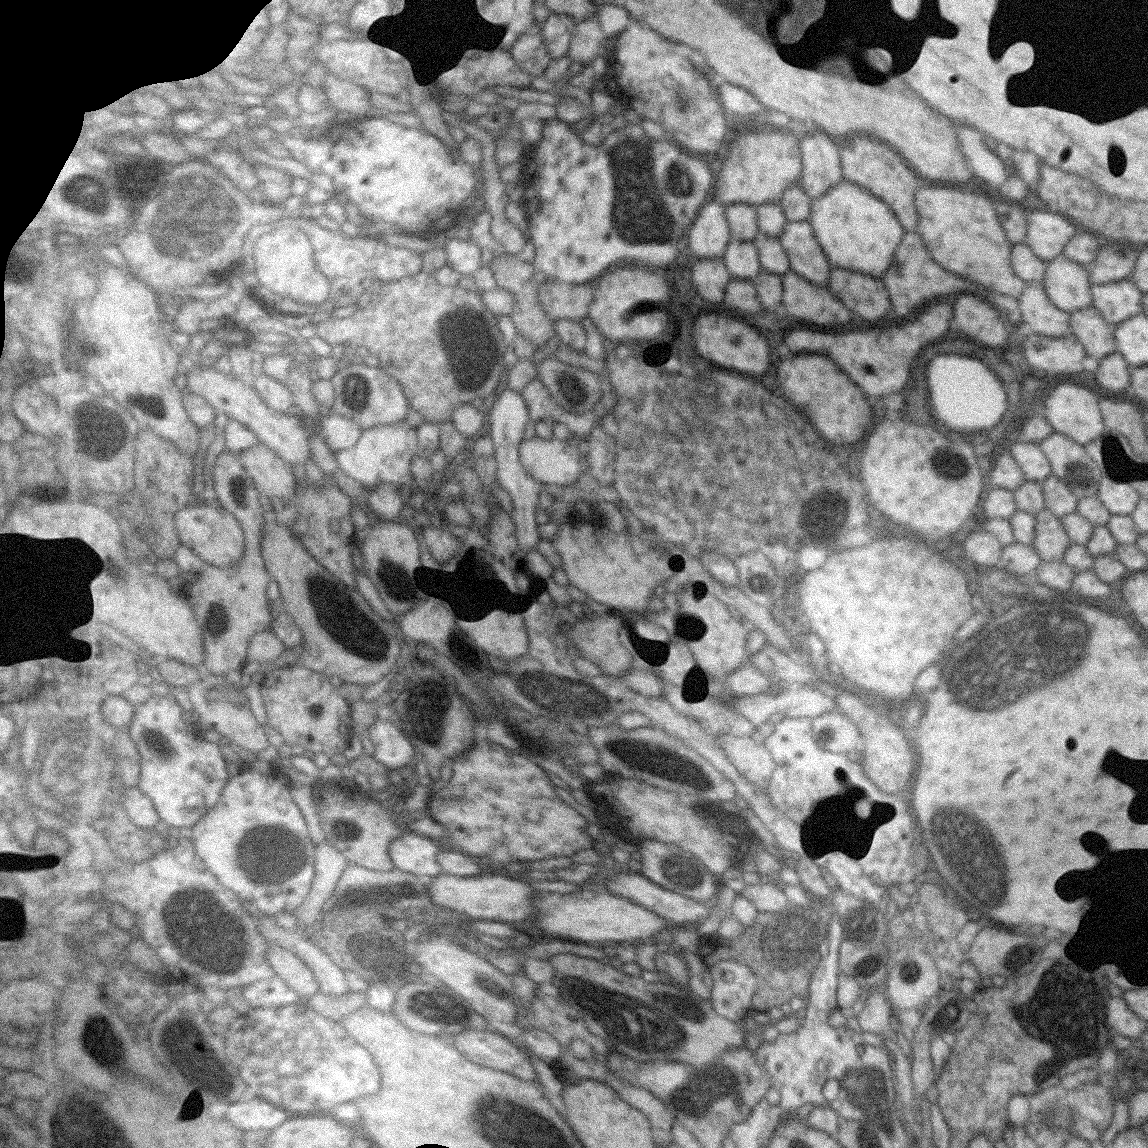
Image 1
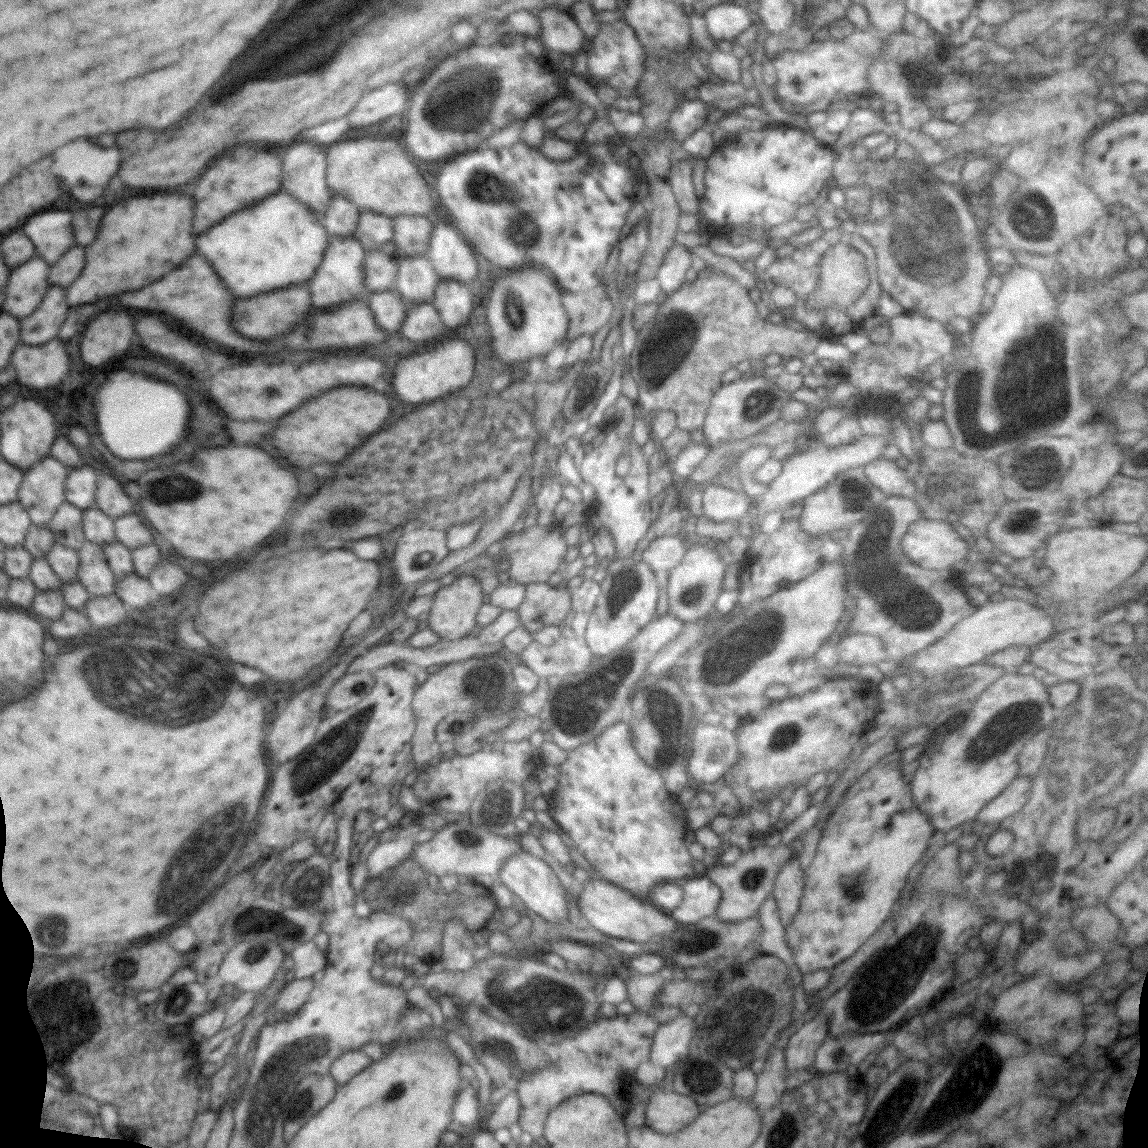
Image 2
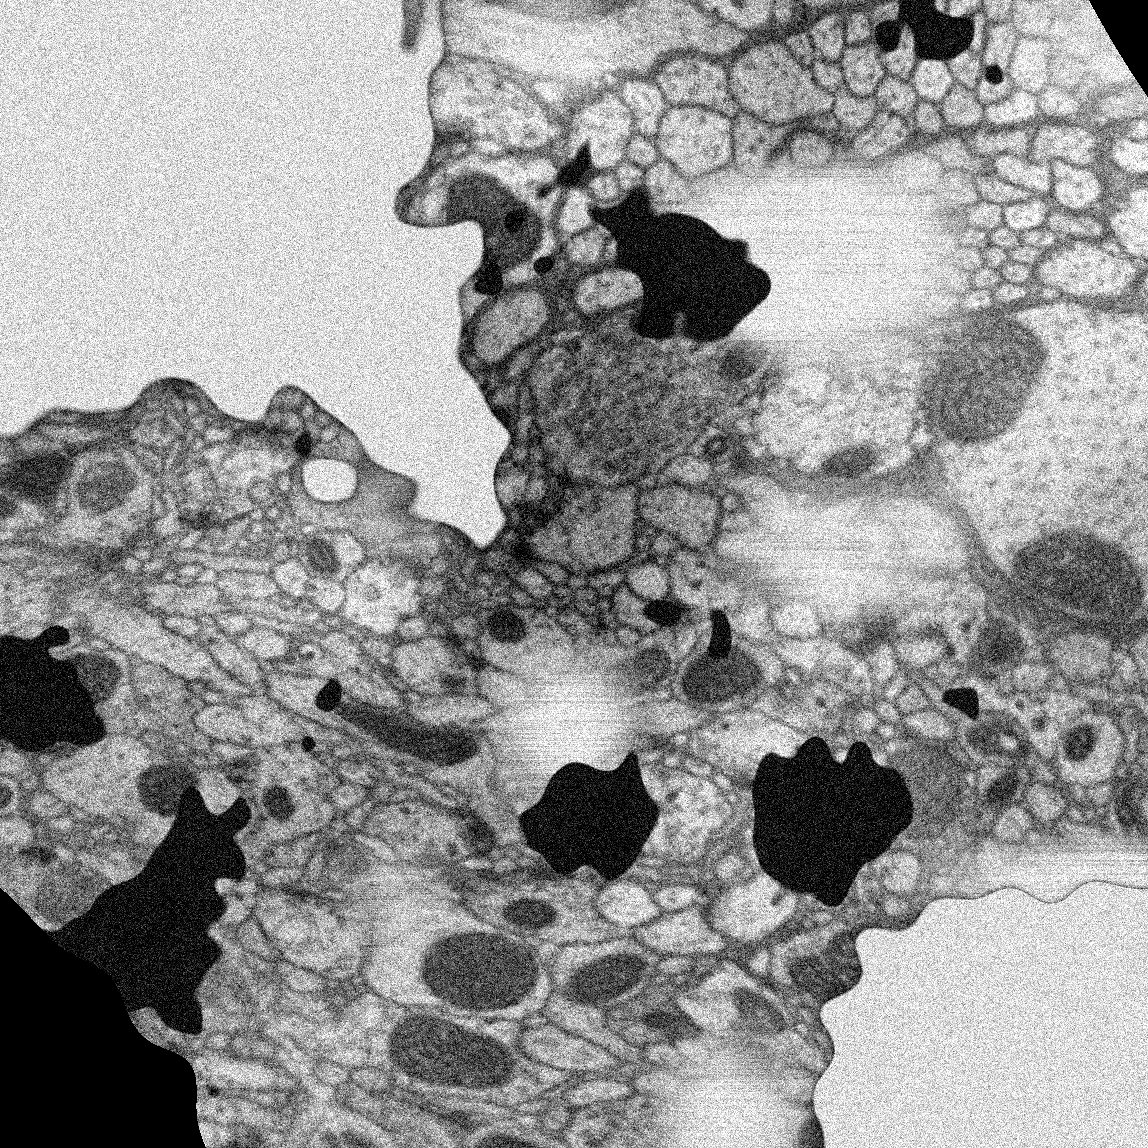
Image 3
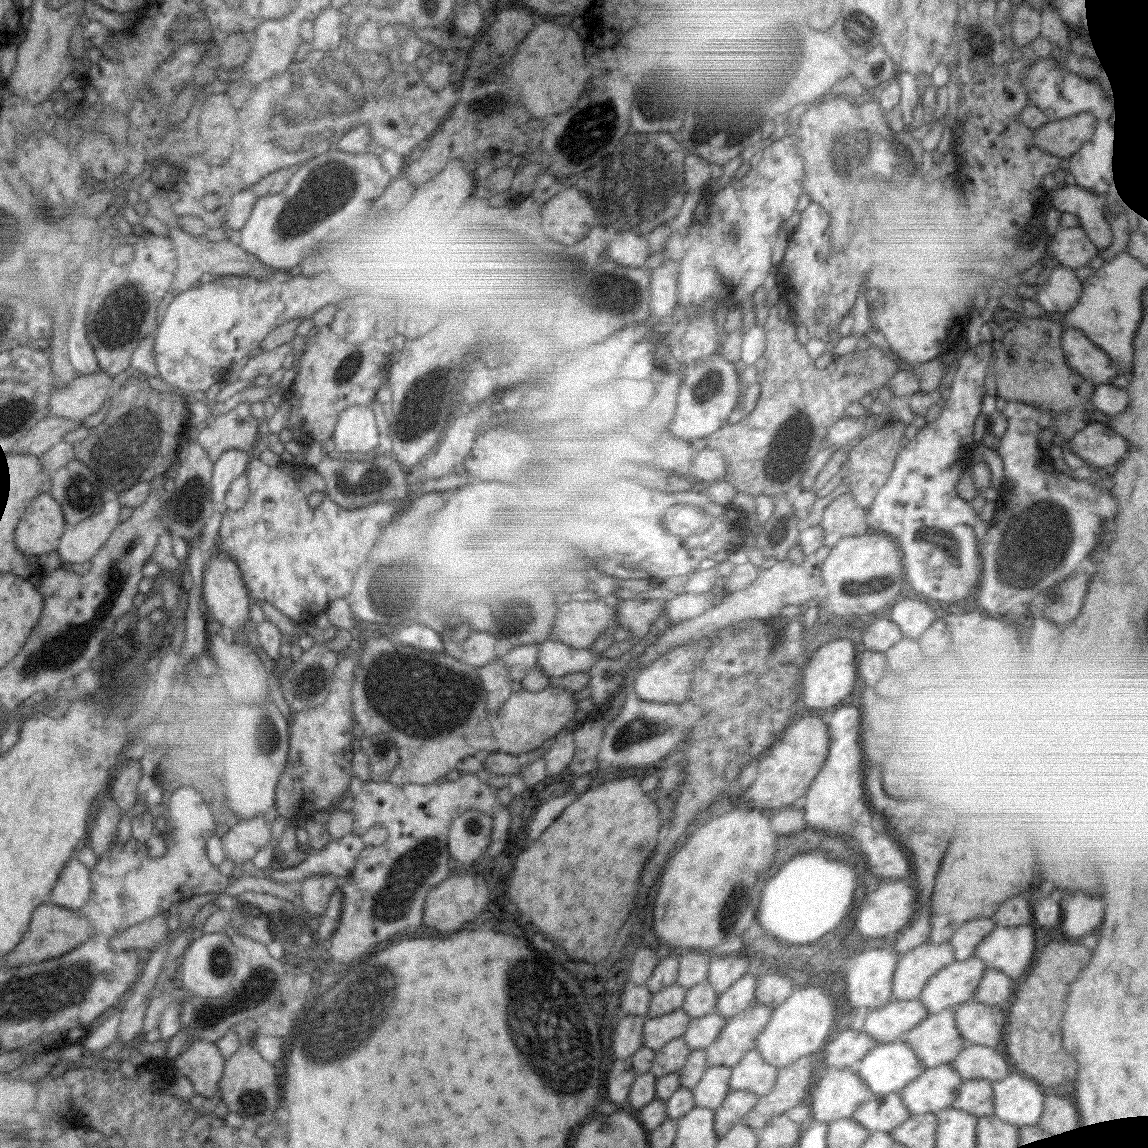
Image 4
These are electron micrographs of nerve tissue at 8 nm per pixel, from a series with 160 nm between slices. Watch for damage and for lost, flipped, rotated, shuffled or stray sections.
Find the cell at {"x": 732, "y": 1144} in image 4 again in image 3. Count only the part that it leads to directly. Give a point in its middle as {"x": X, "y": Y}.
{"x": 1010, "y": 169}

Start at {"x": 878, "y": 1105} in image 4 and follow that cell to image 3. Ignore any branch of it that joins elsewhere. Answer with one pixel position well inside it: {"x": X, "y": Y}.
{"x": 965, "y": 66}

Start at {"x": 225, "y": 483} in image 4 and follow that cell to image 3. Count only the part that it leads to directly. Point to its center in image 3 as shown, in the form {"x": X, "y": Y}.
{"x": 626, "y": 903}

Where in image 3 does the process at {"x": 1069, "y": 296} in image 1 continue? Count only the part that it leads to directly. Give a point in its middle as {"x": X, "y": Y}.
{"x": 863, "y": 71}

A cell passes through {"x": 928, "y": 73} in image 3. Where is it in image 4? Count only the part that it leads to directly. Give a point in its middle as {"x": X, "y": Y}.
{"x": 889, "y": 1068}

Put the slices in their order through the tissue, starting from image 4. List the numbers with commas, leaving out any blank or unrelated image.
4, 2, 1, 3

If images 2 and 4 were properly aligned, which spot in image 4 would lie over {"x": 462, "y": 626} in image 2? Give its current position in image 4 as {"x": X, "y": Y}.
{"x": 519, "y": 718}

